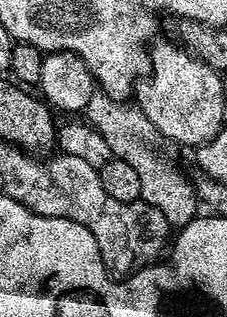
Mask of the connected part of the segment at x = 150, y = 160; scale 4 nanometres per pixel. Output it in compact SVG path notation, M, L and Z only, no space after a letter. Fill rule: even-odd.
M95 90L83 114L86 123L95 127L107 140L112 155L126 160L127 164L138 173L139 180L142 181L142 201L163 212L170 227L186 226L198 217L199 199L194 183L191 180L189 182L181 171L177 170L165 157L155 152L154 144L160 143L162 136L139 106Z

